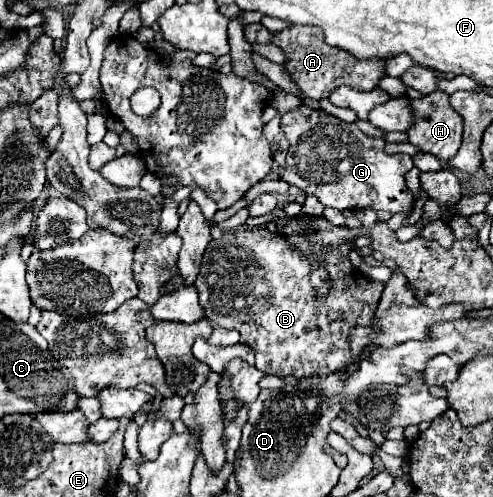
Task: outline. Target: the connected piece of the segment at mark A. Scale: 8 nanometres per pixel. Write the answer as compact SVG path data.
M292 24L290 28L274 34L272 44L280 46L284 50L284 70L290 74L290 78L298 84L300 88L300 100L312 98L312 100L322 100L332 94L338 86L350 86L354 90L374 90L378 88L380 78L384 76L384 62L372 58L372 60L358 60L352 54L326 46L322 40L322 30L314 26L296 26Z

